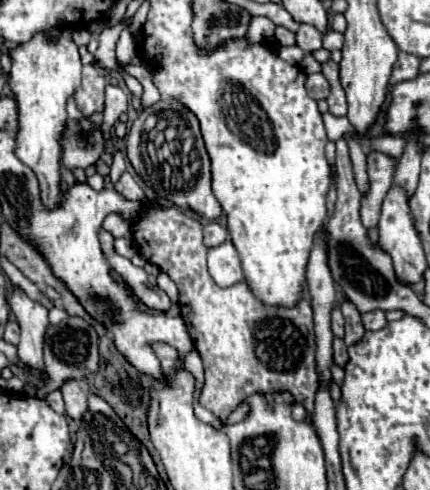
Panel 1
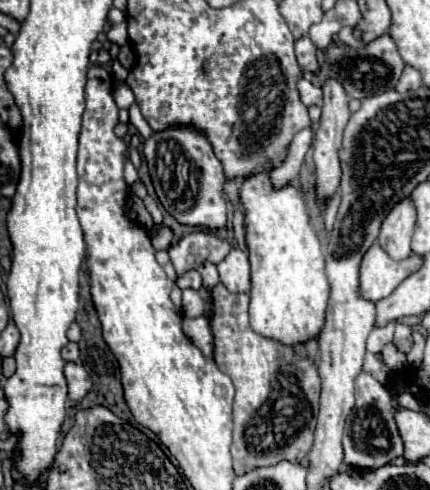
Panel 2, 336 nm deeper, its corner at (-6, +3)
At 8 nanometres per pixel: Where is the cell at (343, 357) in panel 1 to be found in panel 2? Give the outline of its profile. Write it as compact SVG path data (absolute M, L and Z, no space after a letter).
M368 372L356 378L356 406L344 426L344 462L356 470L374 470L404 454L402 438L394 424L394 402L390 390Z

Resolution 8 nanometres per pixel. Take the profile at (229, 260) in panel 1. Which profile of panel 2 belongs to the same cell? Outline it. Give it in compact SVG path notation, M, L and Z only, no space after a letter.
M238 246L230 250L230 254L218 264L218 274L222 284L230 292L248 292L250 290L250 262L248 254Z

